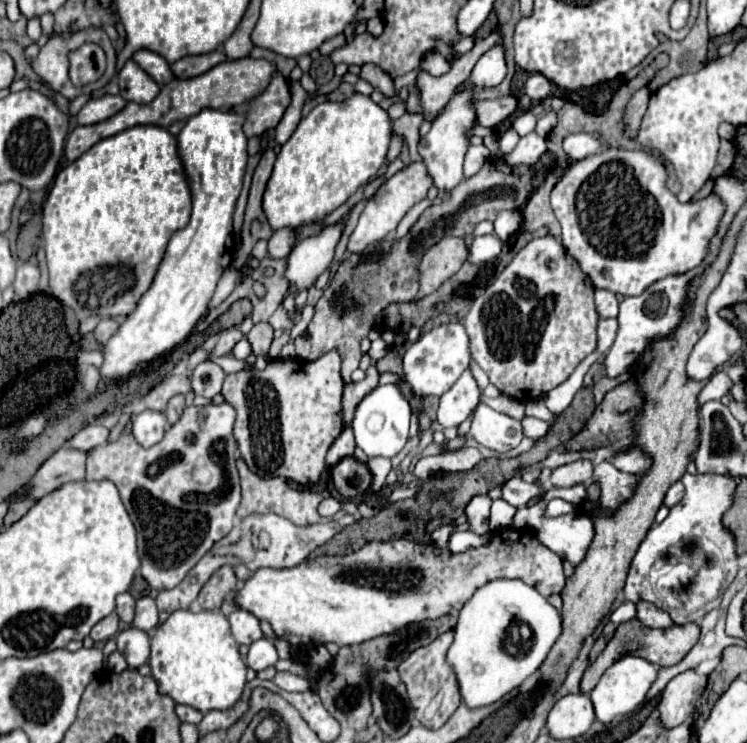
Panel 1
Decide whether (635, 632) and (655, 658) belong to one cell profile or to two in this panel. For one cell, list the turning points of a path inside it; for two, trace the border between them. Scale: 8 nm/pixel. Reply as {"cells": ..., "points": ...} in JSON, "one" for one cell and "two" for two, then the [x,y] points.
{"cells":"one","points":[[644,645]]}

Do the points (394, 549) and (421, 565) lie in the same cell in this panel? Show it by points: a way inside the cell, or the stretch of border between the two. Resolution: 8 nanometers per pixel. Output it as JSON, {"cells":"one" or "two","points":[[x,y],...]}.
{"cells":"one","points":[[405,561]]}

